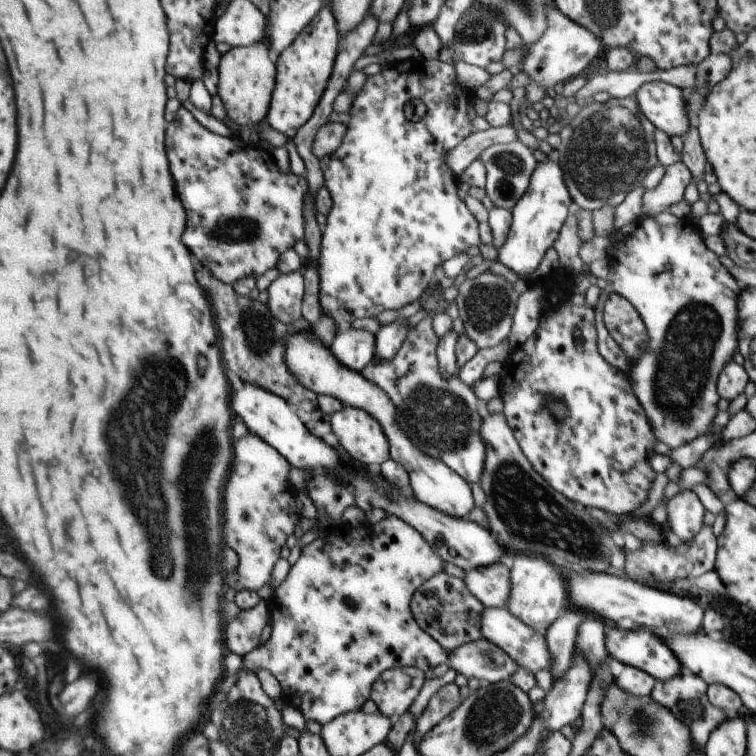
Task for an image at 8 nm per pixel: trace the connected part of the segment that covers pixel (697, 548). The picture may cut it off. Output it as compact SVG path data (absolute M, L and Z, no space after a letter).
M711 527L700 528L687 544L681 544L675 548L663 543L641 543L635 550L629 550L625 547L624 565L622 574L633 581L643 584L644 580L651 580L653 584L671 584L677 578L695 578L703 572L709 572L714 568L714 556L716 553L716 537L711 533Z

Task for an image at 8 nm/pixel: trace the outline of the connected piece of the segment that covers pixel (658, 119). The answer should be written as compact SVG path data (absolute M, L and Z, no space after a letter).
M661 81L644 82L634 92L634 99L640 113L654 126L662 130L667 136L679 136L689 128L692 121L689 120L684 106L686 104L681 90L676 86Z

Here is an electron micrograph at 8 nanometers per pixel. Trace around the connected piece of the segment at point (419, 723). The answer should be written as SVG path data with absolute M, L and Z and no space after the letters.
M447 683L441 685L430 697L423 709L423 712L418 716L418 719L415 721L415 734L413 735L413 745L416 749L416 744L419 742L419 739L425 734L428 730L431 730L435 724L437 724L444 716L447 716L452 710L455 710L459 706L459 693L458 686L454 683Z

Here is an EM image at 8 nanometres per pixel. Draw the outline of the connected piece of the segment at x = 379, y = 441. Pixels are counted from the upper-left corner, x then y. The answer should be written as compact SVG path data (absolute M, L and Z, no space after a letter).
M344 405L341 410L330 414L330 429L337 439L337 447L341 448L349 459L365 466L371 474L380 474L380 465L391 458L388 452L388 439L380 423L368 412Z

